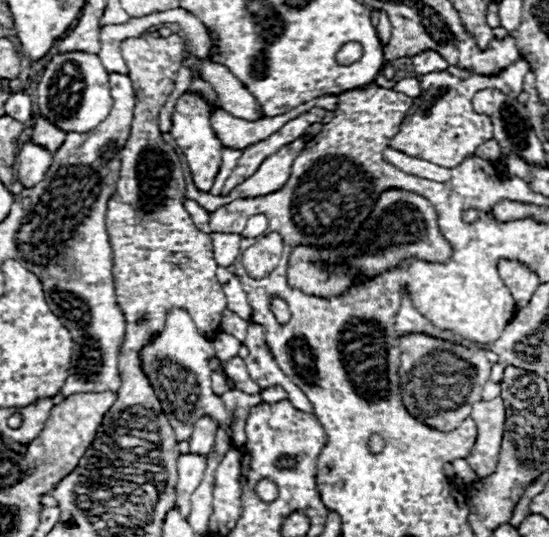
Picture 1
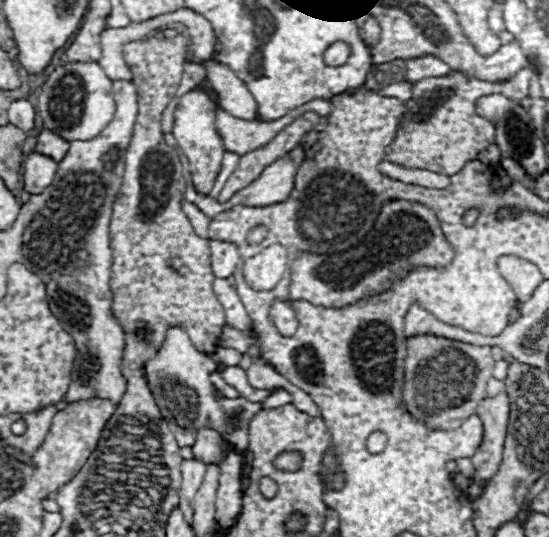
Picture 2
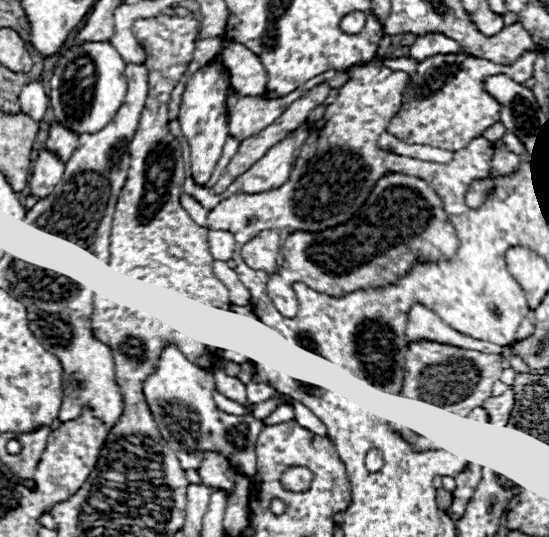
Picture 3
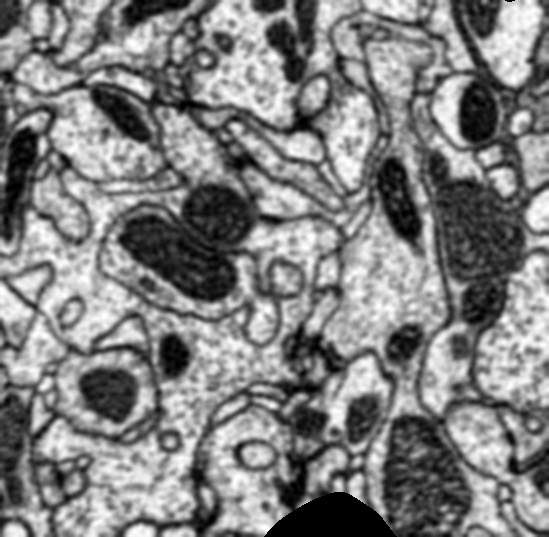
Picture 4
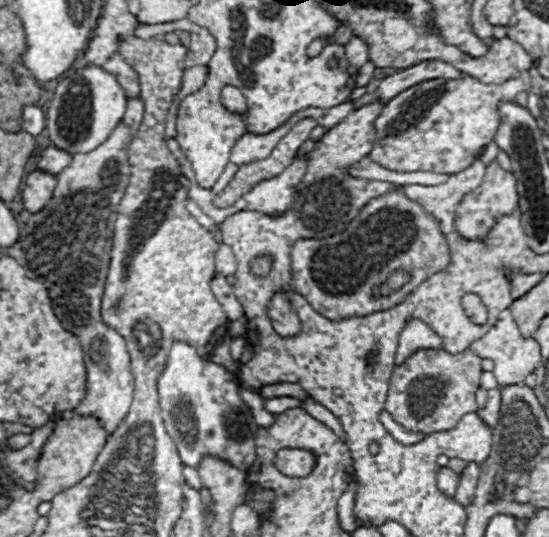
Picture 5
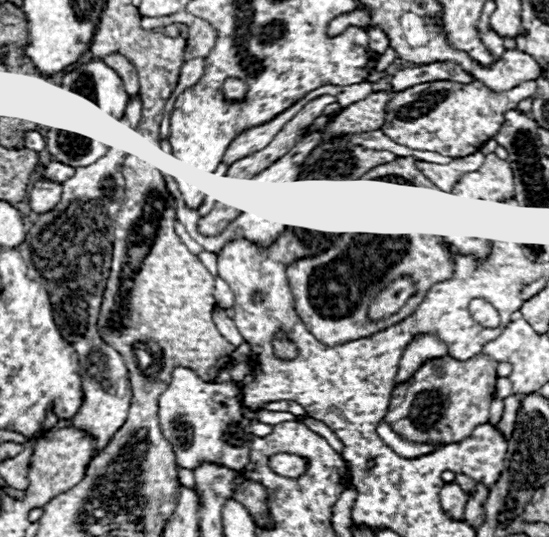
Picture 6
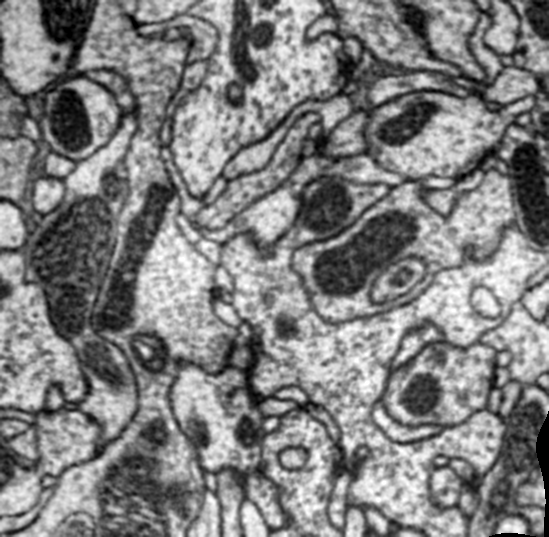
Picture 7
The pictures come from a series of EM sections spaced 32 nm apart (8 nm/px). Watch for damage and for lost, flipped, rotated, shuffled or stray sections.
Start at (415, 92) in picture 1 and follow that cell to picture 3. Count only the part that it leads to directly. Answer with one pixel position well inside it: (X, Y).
(405, 64)

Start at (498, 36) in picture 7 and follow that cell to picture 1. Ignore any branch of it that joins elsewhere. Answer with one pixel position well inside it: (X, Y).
(510, 8)

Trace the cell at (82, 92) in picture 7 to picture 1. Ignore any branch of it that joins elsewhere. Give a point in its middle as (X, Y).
(74, 93)

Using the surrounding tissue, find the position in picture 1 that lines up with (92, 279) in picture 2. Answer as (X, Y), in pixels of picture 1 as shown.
(90, 274)

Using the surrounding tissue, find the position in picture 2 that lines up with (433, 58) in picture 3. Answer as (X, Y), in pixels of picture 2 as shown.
(426, 84)

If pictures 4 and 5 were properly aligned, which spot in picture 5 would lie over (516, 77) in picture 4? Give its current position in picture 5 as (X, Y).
(44, 64)

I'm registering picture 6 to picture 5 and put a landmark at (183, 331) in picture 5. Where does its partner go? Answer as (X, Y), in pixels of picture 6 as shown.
(185, 355)

